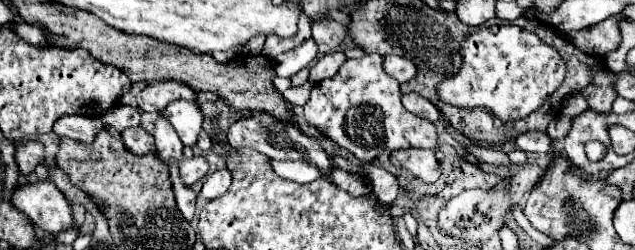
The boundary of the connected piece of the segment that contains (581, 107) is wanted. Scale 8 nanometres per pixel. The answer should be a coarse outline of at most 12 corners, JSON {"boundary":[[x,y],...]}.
{"boundary":[[572,95],[562,107],[564,117],[576,117],[588,109],[582,95]]}

